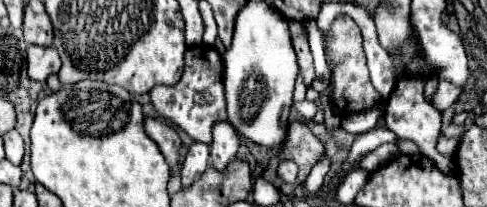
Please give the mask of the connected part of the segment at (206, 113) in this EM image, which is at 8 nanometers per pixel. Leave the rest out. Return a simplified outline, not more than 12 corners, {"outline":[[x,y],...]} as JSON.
{"outline":[[207,44],[185,52],[177,84],[155,86],[161,118],[211,144],[227,120],[223,58]]}

